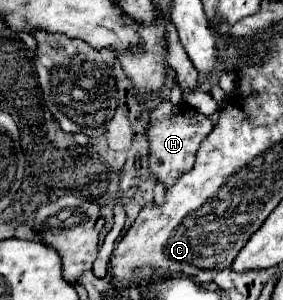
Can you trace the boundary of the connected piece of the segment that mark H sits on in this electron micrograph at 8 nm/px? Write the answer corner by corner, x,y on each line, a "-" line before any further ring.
162,102
152,110
150,124
146,130
146,138
150,144
148,168
156,176
156,180
162,182
162,186
166,190
172,188
172,184
178,182
180,176
184,176
188,170
192,170
196,152
198,152
200,144
204,142
204,138
212,132
212,128
214,128
212,120
208,116
196,112
186,102
176,104
176,106
172,106
170,102

